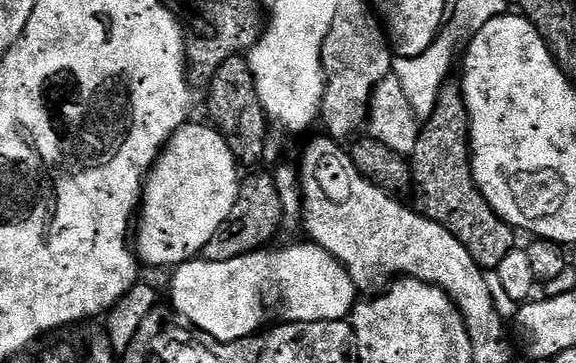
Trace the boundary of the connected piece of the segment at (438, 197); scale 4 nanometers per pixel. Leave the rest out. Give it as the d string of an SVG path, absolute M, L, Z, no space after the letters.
M447 84L441 89L441 99L437 102L435 112L430 118L424 119L423 125L418 129L415 152L408 155L408 159L409 167L413 170L413 194L415 199L417 198L415 203L417 213L447 228L447 232L451 232L451 236L455 236L461 241L463 248L471 252L471 256L481 265L482 270L496 271L504 258L512 254L515 249L513 243L515 230L494 212L491 204L487 204L483 192L473 179L473 165L469 154L469 109L465 106L460 85Z

